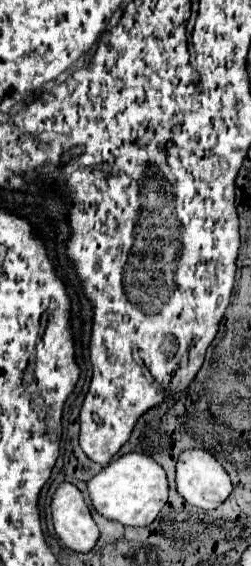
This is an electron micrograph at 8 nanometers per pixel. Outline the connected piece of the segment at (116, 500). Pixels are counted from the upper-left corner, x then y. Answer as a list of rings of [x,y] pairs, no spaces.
[[[124,454],[112,460],[88,482],[88,492],[94,508],[108,520],[124,526],[148,526],[156,520],[164,504],[168,502],[168,480],[166,472],[158,462],[144,454]]]

